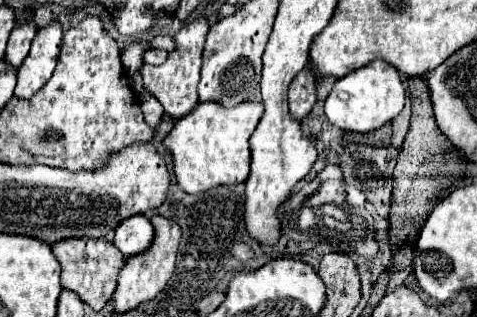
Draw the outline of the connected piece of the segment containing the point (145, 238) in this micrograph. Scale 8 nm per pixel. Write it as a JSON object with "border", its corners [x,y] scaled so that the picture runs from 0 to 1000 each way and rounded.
{"border":[[[281,675],[264,694],[256,694],[243,713],[243,744],[239,744],[239,776],[260,801],[294,801],[314,776],[323,751],[323,719],[314,694],[302,675]]]}

